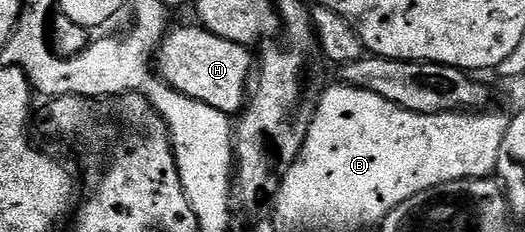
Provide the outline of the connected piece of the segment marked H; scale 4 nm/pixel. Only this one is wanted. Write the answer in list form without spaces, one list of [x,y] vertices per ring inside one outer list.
[[[195,23],[174,29],[162,38],[159,45],[159,76],[177,91],[181,91],[181,95],[189,95],[189,99],[209,103],[209,107],[217,107],[217,111],[228,115],[238,114],[244,108],[249,82],[253,77],[252,50],[246,45],[238,45],[236,41],[221,39]]]

